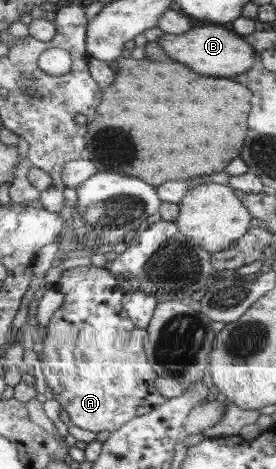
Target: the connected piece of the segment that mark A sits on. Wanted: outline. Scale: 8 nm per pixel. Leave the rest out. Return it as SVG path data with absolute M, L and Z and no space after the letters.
M80 266L64 273L55 287L63 291L63 301L45 327L39 365L53 399L66 412L72 424L104 436L161 405L165 398L159 396L152 385L152 370L144 351L144 340L148 335L145 329L135 327L126 314L122 306L124 291L114 276L105 267Z

